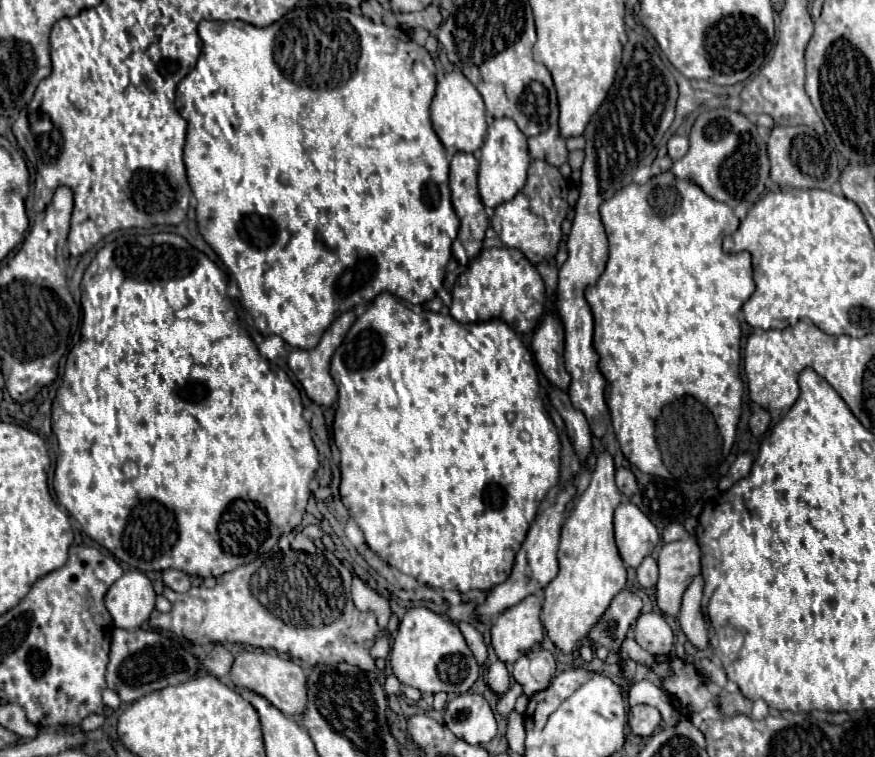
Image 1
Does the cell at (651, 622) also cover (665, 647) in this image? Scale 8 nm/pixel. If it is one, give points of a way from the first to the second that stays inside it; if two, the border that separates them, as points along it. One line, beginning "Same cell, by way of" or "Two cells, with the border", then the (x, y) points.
Same cell, by way of (654, 637), (663, 649)

